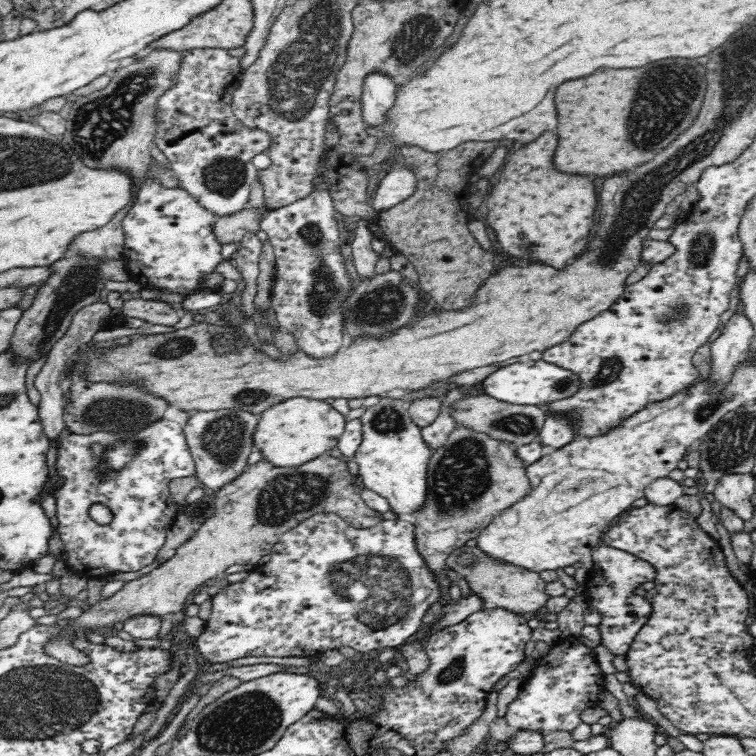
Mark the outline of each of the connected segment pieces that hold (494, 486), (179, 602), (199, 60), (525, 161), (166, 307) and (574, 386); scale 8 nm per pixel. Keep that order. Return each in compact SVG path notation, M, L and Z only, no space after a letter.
M462 423L452 429L442 446L432 450L428 464L426 504L422 510L407 517L415 528L415 547L431 576L438 577L446 568L446 560L454 549L462 547L467 540L475 539L479 531L486 528L497 514L522 500L531 489L526 464L518 458L516 450L517 445L514 443L494 439Z
M330 452L295 467L277 467L262 458L248 466L234 482L215 492L214 501L215 513L201 524L188 542L178 548L172 558L142 577L124 583L116 594L94 603L77 618L61 623L64 636L60 640L50 640L46 651L68 665L87 665L91 661L89 654L71 645L71 638L76 636L68 629L69 623L82 630L89 628L105 635L114 631L115 622L124 622L134 615L164 617L181 614L190 592L208 580L226 575L232 564L257 565L262 556L271 554L274 544L284 532L294 529L310 516L332 512L356 528L370 528L384 522L381 514L370 509L360 497L360 491L353 486L347 462L330 455Z
M194 48L182 51L182 70L176 78L176 84L158 100L158 130L154 145L165 154L172 170L178 175L179 186L194 197L198 197L201 206L220 217L230 216L243 210L249 201L250 184L258 178L258 170L252 160L258 154L265 154L272 142L270 133L250 128L240 122L233 113L232 94L244 80L242 59L230 55L228 49Z
M544 132L538 140L518 148L506 158L504 168L494 184L486 204L488 223L496 231L504 252L528 262L540 260L562 268L570 258L586 250L596 212L596 188L588 176L562 174L554 166L558 136Z
M136 296L123 302L121 309L125 316L130 316L150 324L172 326L180 320L179 310L162 299L144 299Z
M530 359L519 361L518 364L507 365L496 370L481 382L481 392L498 400L522 406L539 406L543 409L548 404L572 398L582 388L578 374L566 368L542 360Z

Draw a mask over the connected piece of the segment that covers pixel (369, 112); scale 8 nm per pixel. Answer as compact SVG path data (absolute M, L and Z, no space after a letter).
M382 71L374 72L363 80L361 102L362 116L368 126L380 123L384 110L394 104L396 79Z

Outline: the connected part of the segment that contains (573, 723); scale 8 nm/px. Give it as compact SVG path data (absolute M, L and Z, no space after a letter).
M564 637L551 645L547 654L534 660L531 673L520 687L518 696L508 704L506 721L516 730L538 730L543 735L558 730L570 733L581 724L580 714L583 710L600 706L600 695L605 690L604 676L592 648L582 643L577 637Z

